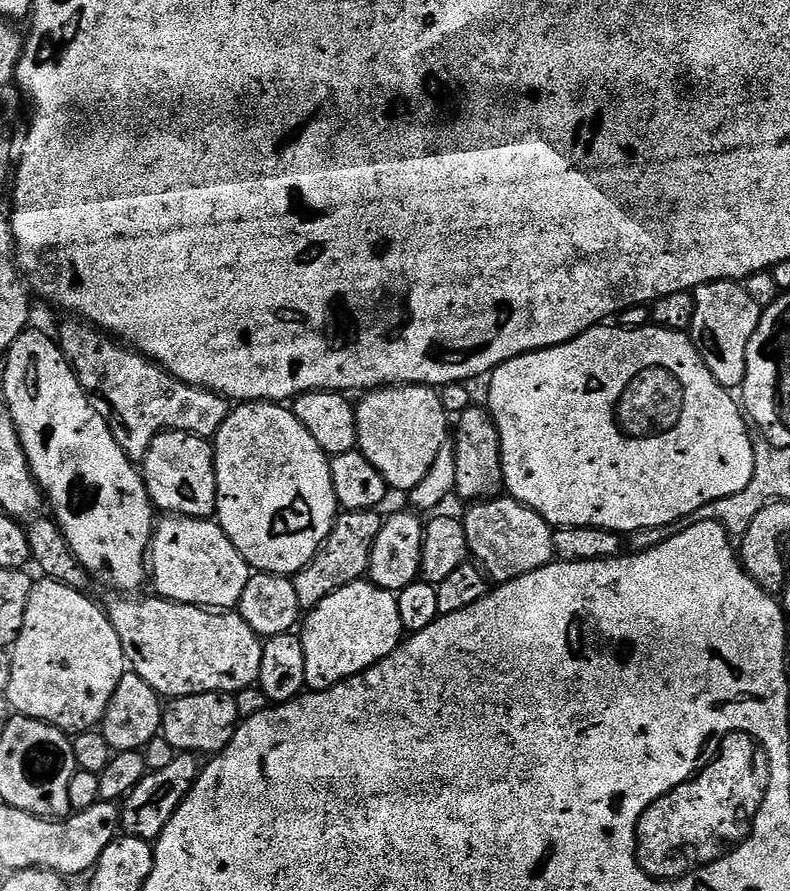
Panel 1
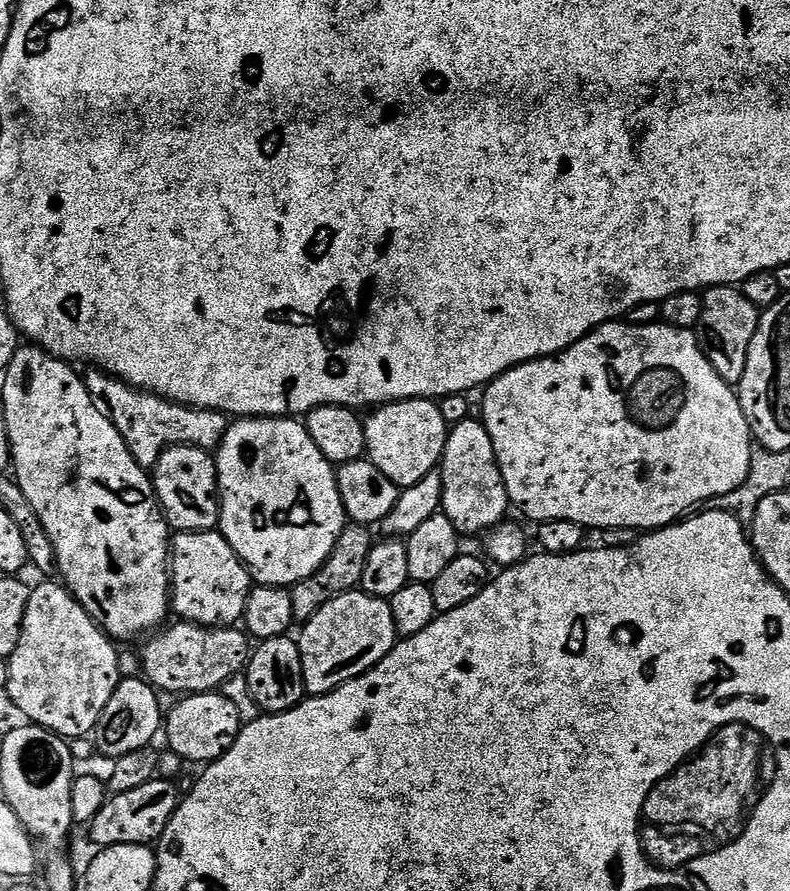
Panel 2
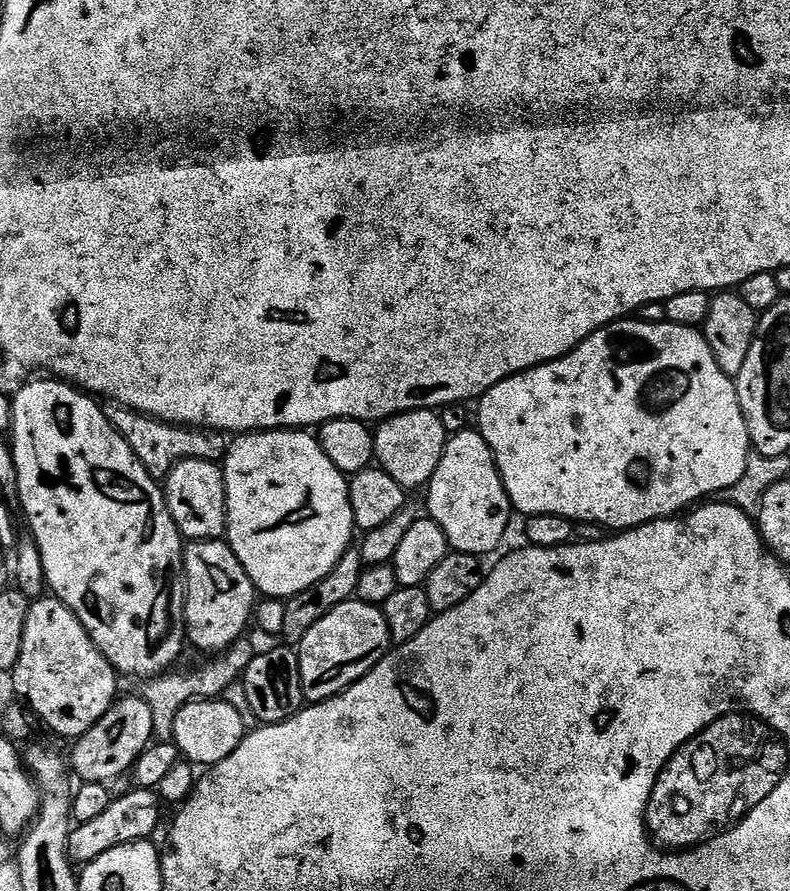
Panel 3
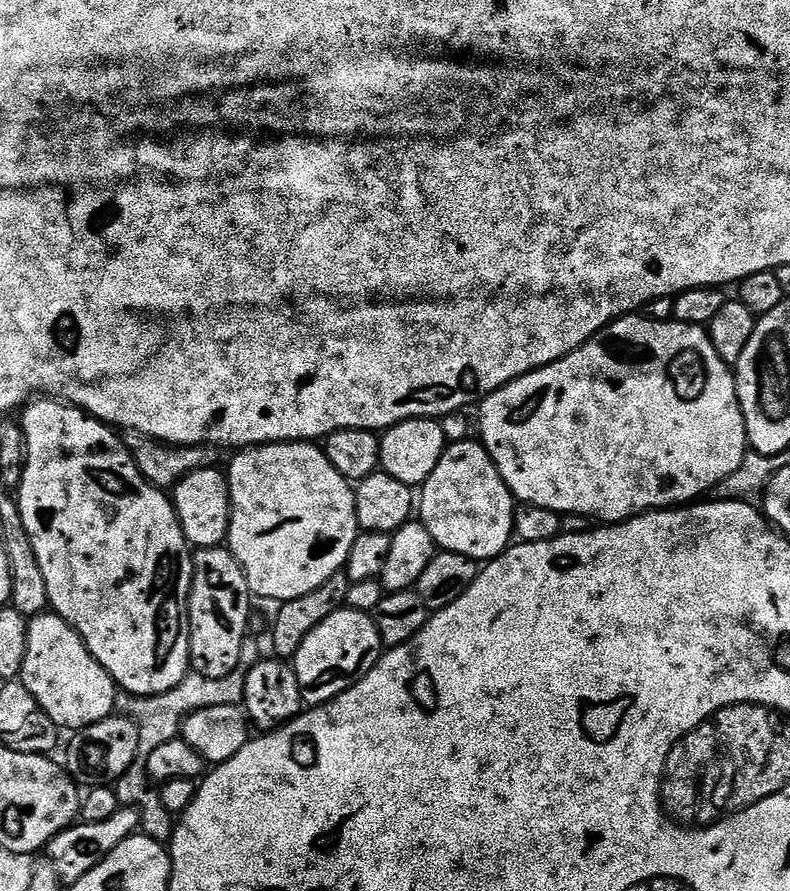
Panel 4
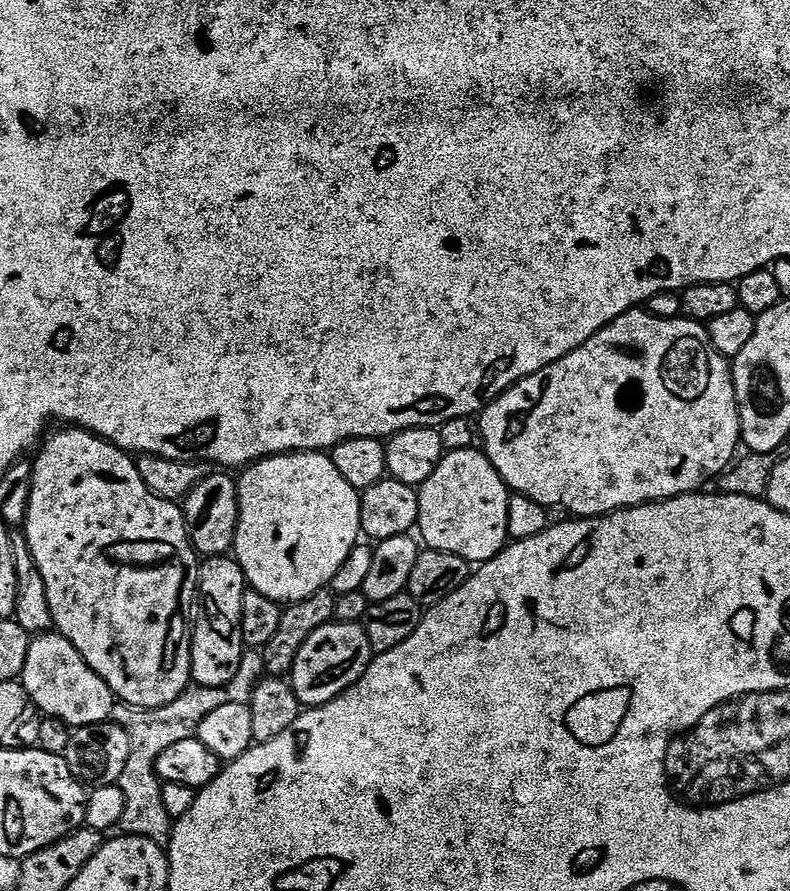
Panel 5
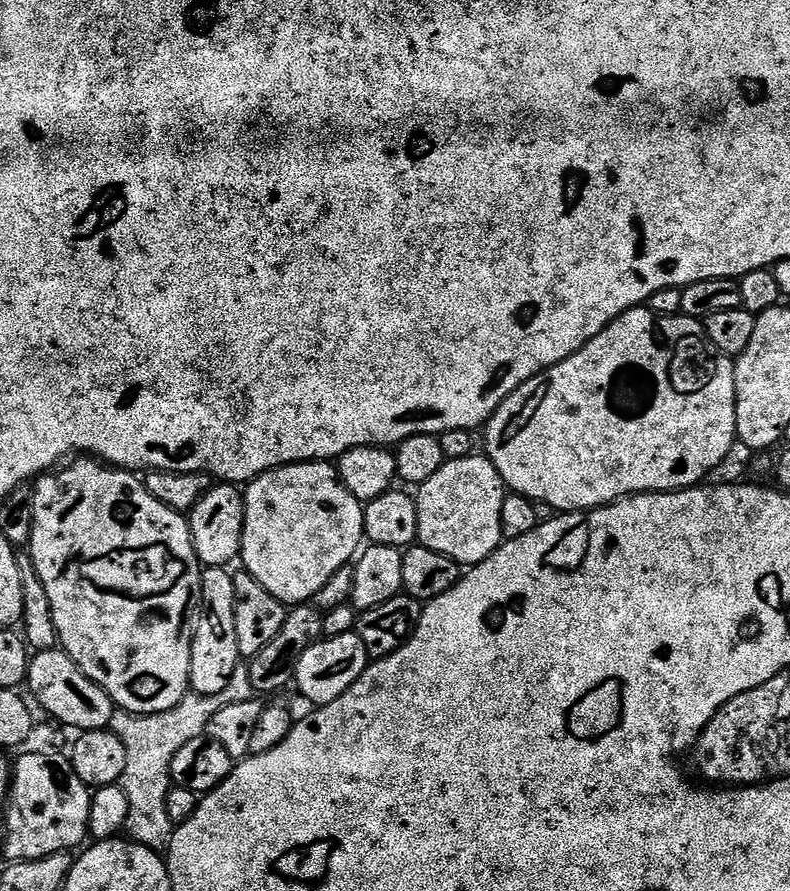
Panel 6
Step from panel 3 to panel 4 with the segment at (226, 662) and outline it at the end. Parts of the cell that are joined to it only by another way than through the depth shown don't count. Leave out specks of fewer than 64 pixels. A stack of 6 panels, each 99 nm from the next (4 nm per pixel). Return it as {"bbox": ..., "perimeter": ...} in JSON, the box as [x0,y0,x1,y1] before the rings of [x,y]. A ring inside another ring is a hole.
{"bbox":[116,638,262,758],"perimeter":[[[252,638],[245,639],[242,646],[242,658],[240,667],[236,668],[226,678],[206,678],[202,674],[189,671],[188,675],[174,686],[174,690],[166,690],[157,696],[130,696],[127,694],[117,695],[116,707],[125,716],[129,716],[138,726],[138,757],[147,758],[151,752],[158,750],[162,742],[170,742],[181,735],[184,720],[192,712],[197,712],[210,706],[239,705],[244,699],[244,687],[246,678],[257,660],[261,659],[262,652]]]}

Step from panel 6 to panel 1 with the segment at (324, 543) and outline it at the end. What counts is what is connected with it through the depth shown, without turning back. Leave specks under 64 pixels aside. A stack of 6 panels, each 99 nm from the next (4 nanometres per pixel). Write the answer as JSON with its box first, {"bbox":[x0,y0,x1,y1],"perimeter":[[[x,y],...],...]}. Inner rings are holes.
{"bbox":[214,402,338,577],"perimeter":[[[240,402],[233,407],[232,412],[222,422],[222,430],[214,438],[214,451],[216,454],[216,515],[220,529],[228,535],[230,542],[242,554],[242,558],[248,564],[249,569],[257,573],[268,573],[284,577],[293,577],[301,572],[310,561],[320,552],[320,547],[326,542],[330,530],[334,526],[338,515],[338,505],[334,486],[332,485],[332,475],[330,474],[330,457],[310,438],[310,430],[298,422],[298,418],[292,412],[291,407],[280,402]]]}

